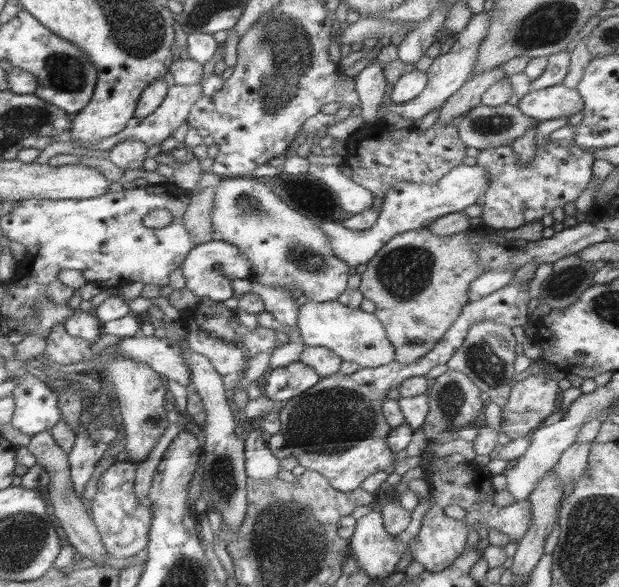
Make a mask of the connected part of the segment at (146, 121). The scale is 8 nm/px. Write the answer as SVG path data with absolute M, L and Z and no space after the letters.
M224 42L217 45L215 52L210 56L208 61L203 63L202 73L200 79L193 83L192 85L170 85L167 89L167 94L165 98L161 101L161 104L152 112L143 117L139 123L132 122L127 125L122 131L119 131L115 135L108 137L107 139L102 139L96 144L88 144L86 149L92 150L110 150L116 143L124 141L124 139L134 139L134 141L140 141L144 143L146 147L153 145L165 145L171 142L171 135L174 133L175 129L182 123L184 123L187 118L188 112L192 107L192 104L201 96L202 84L205 79L208 79L209 75L212 75L214 71L214 65L216 61L223 55Z

